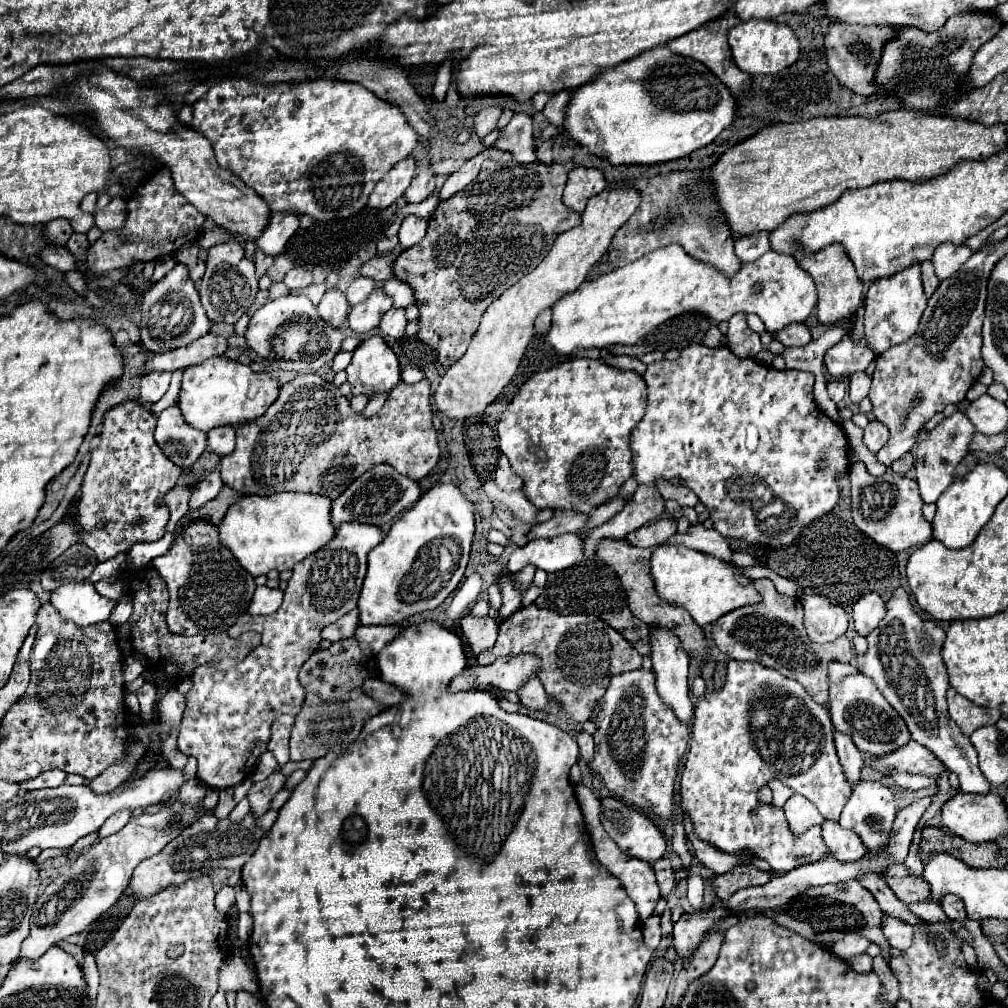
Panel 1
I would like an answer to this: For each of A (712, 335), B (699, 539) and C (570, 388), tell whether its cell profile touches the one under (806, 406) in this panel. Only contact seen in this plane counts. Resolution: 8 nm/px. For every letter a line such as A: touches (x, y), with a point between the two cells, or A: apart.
A: touches (712, 346)
B: touches (719, 532)
C: touches (637, 424)

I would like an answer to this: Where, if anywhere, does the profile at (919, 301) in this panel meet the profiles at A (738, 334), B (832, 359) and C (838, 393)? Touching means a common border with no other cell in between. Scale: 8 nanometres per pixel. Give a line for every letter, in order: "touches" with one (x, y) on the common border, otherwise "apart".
A: apart
B: touches (870, 345)
C: apart

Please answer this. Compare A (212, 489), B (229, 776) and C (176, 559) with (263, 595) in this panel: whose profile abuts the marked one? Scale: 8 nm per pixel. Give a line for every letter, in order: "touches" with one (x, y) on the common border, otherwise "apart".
A: apart
B: touches (271, 612)
C: touches (252, 598)

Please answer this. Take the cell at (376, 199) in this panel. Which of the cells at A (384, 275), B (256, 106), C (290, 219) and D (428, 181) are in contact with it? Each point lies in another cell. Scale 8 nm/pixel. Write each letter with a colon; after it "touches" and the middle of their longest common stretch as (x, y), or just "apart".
A: apart
B: touches (382, 178)
C: apart
D: touches (410, 183)

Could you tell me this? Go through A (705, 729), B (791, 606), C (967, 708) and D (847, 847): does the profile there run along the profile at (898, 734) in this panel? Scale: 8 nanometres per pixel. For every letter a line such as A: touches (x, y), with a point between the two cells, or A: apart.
A: touches (830, 719)
B: touches (829, 680)
C: apart
D: apart

